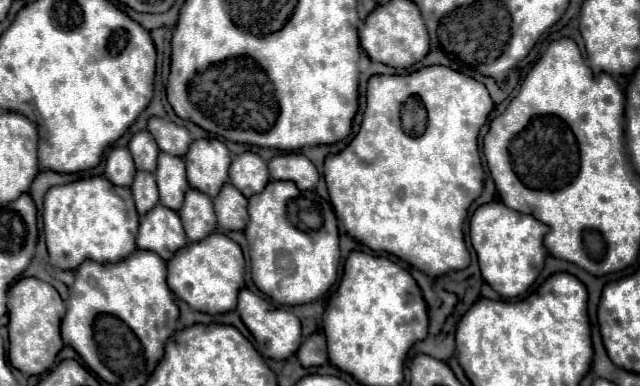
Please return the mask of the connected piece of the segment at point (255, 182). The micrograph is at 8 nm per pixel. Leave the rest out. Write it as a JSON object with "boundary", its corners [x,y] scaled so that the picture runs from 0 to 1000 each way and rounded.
{"boundary":[[[383,391],[383,396],[377,396],[377,402],[370,402],[364,412],[361,438],[358,438],[358,469],[383,510],[392,510],[398,500],[408,500],[408,490],[420,469],[417,422],[405,402],[398,402],[392,391]]]}

